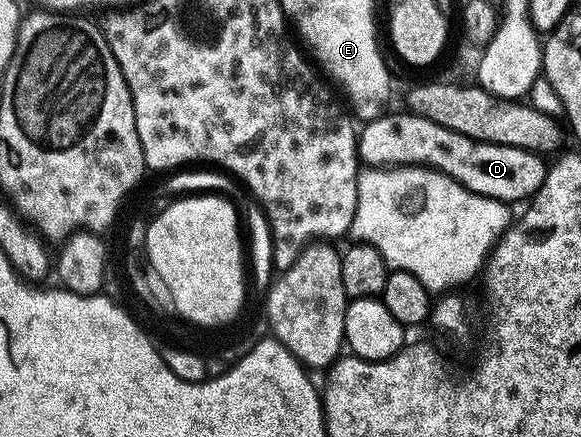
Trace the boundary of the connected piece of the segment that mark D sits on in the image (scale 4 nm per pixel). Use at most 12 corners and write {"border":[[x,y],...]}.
{"border":[[409,110],[361,125],[372,168],[425,166],[470,192],[529,201],[547,161]]}

